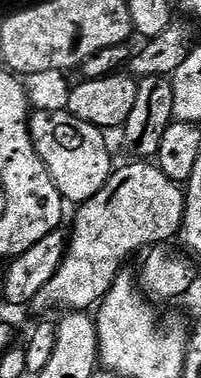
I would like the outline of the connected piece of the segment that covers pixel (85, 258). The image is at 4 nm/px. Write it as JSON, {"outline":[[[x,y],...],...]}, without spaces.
{"outline":[[[129,163],[133,164],[114,167],[103,188],[76,209],[77,217],[73,220],[73,233],[70,231],[67,236],[65,257],[51,280],[33,299],[34,309],[61,308],[71,312],[92,309],[104,300],[133,252],[172,241],[172,236],[180,233],[181,219],[185,217],[182,185],[167,178],[156,163]]]}

